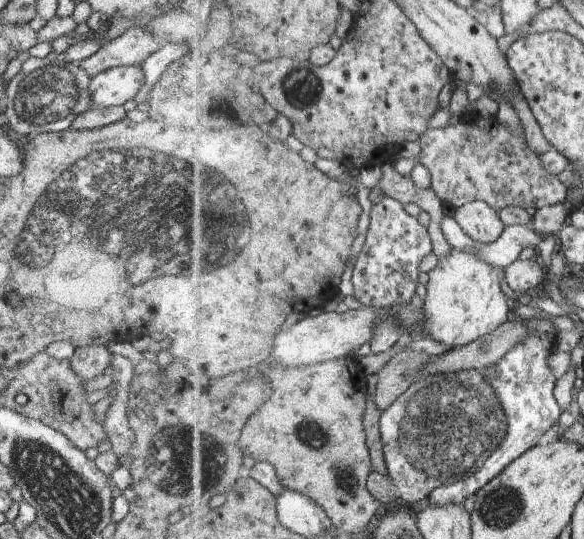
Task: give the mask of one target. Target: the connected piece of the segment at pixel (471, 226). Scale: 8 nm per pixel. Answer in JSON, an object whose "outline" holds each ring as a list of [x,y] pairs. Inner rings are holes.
{"outline":[[[474,199],[468,204],[458,207],[454,212],[466,234],[481,243],[498,241],[504,232],[504,221],[499,211],[492,208],[484,199]]]}

